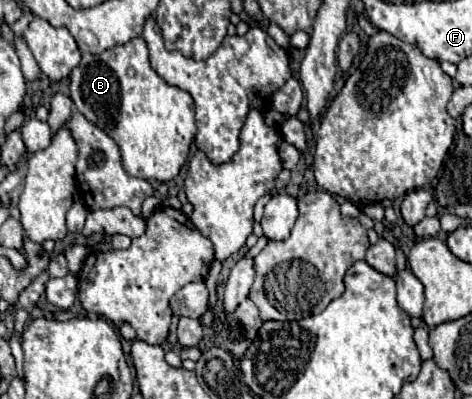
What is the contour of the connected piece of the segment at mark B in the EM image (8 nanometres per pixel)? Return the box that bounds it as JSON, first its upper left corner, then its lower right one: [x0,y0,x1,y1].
[70,37,196,181]

